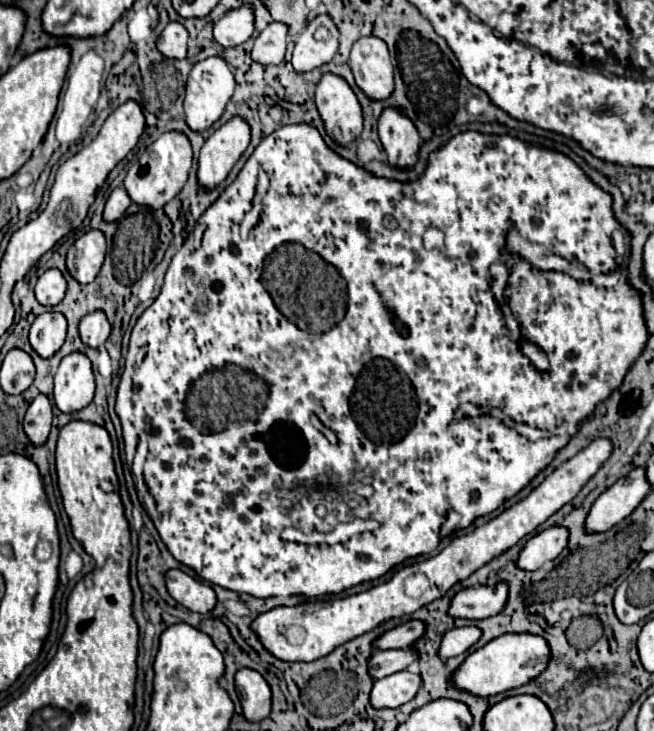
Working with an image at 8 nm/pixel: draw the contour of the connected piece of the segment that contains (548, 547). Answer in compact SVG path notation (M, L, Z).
M549 527L545 531L539 531L533 535L521 549L519 557L515 559L515 565L523 571L535 571L541 569L543 563L553 561L563 547L567 545L567 529L565 527Z

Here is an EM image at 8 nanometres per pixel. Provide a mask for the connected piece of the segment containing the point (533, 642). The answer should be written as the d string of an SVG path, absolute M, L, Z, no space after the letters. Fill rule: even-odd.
M507 633L469 653L467 659L459 665L459 669L455 669L455 673L451 675L451 683L457 689L463 689L477 697L497 695L529 683L547 667L547 663L549 647L545 639L529 633Z

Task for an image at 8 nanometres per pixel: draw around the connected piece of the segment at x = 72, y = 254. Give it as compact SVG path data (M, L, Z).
M97 229L81 235L67 251L67 271L81 285L93 283L105 259L105 235Z

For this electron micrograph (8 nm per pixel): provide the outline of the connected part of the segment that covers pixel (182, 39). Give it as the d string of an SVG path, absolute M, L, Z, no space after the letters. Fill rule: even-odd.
M169 23L157 39L157 51L169 59L185 59L189 33L181 23Z

